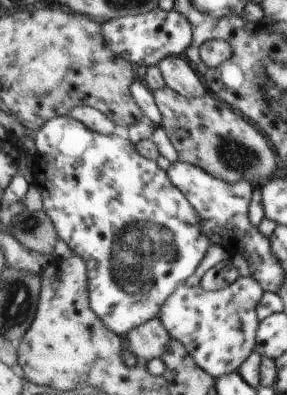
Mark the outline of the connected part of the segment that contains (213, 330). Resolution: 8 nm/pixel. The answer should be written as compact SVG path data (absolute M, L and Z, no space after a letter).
M212 243L194 275L184 285L178 285L174 289L159 313L160 321L171 338L182 343L196 365L214 379L238 371L255 351L256 330L260 323L256 307L265 292L252 276L240 276L230 287L218 291L206 291L202 287L202 275L220 261L232 256L224 247Z

